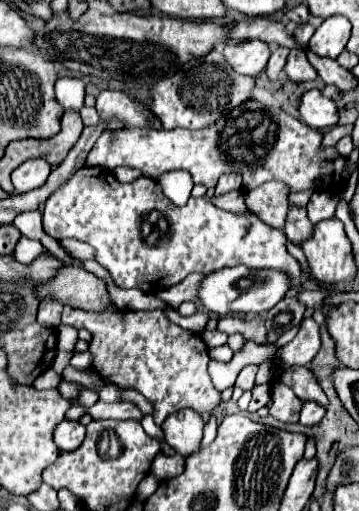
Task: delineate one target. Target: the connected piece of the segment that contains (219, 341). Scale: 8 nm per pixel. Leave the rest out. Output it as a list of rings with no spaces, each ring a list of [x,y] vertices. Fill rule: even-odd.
[[[206,330],[206,332],[202,334],[202,340],[204,340],[204,344],[206,344],[208,348],[226,344],[226,338],[228,338],[228,336],[226,336],[224,332],[218,332],[218,330],[216,330],[216,332],[208,332],[208,330]]]

